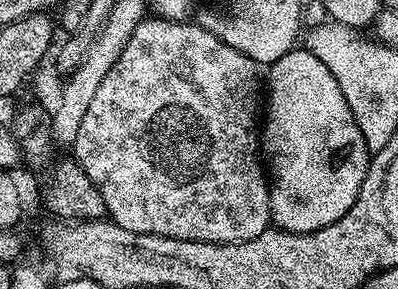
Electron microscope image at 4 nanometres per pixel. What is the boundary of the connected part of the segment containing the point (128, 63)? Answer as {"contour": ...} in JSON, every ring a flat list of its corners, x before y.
{"contour":[[147,17,140,25,136,25,136,33,132,33,128,45,124,45,120,59,116,61,116,65,112,65,112,69,108,69,108,77,100,81,100,89,96,89,88,113,80,125,80,133,76,133,76,141,72,148,73,158,78,160,82,172,94,182,96,189,100,189,100,197,104,197,106,214,113,223,124,229,132,229,132,233,148,233,205,243,243,243,252,241,260,237,260,233,267,231,271,226,272,216,270,183,264,170,263,160,260,158,258,71,260,71,259,64,244,57,244,53,232,49,232,45,224,45,220,37,216,37,197,22,176,23,171,19]]}

